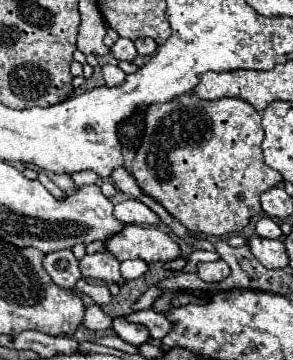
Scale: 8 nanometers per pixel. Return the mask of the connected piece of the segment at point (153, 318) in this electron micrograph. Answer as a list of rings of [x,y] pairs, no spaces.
[[[145,309],[145,311],[131,313],[131,315],[127,315],[125,319],[127,319],[129,323],[137,323],[137,325],[147,327],[153,339],[163,339],[163,337],[171,331],[171,323],[169,323],[163,315],[155,313],[153,309]]]

